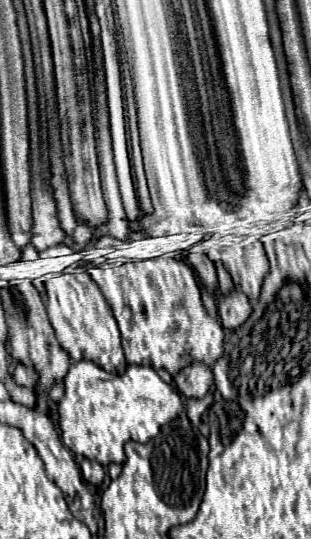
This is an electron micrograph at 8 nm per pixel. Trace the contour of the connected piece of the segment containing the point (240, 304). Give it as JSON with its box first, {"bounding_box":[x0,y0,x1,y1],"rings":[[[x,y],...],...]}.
{"bounding_box":[219,289,251,331],"rings":[[[235,289],[227,297],[223,297],[219,303],[219,317],[221,317],[221,325],[225,329],[231,329],[231,331],[237,329],[239,325],[243,325],[247,321],[249,315],[251,315],[251,303],[249,303],[247,295],[243,295],[239,289]]]}

